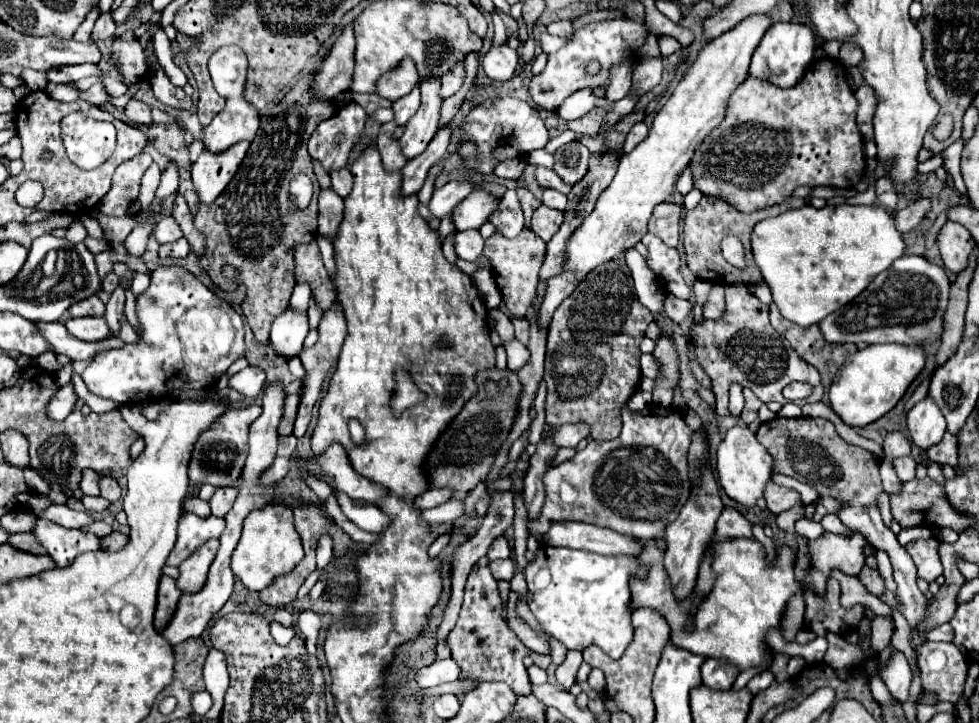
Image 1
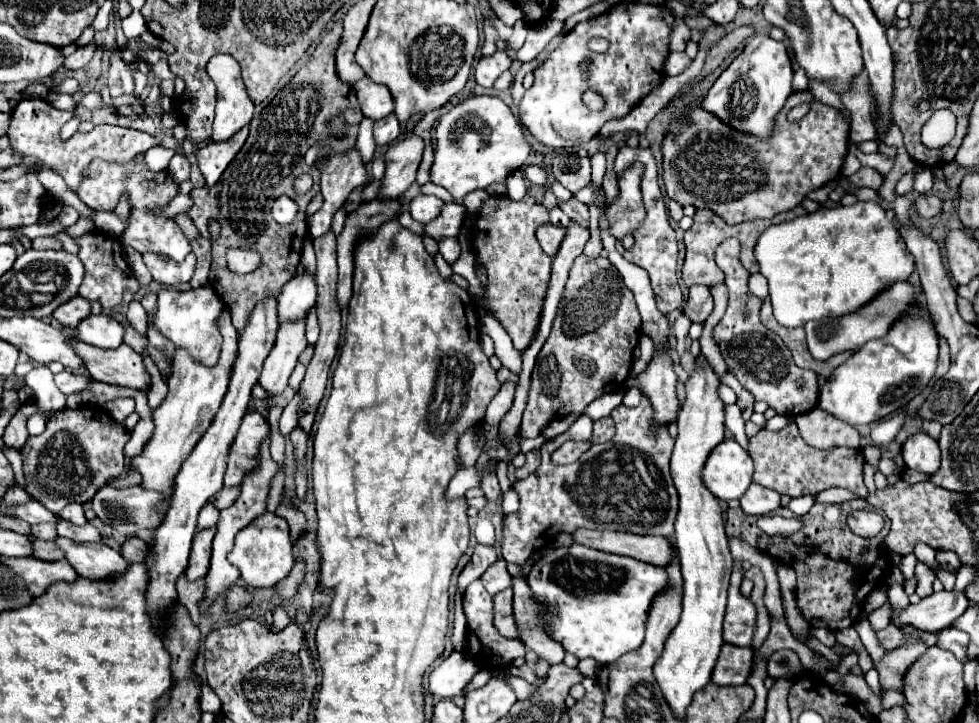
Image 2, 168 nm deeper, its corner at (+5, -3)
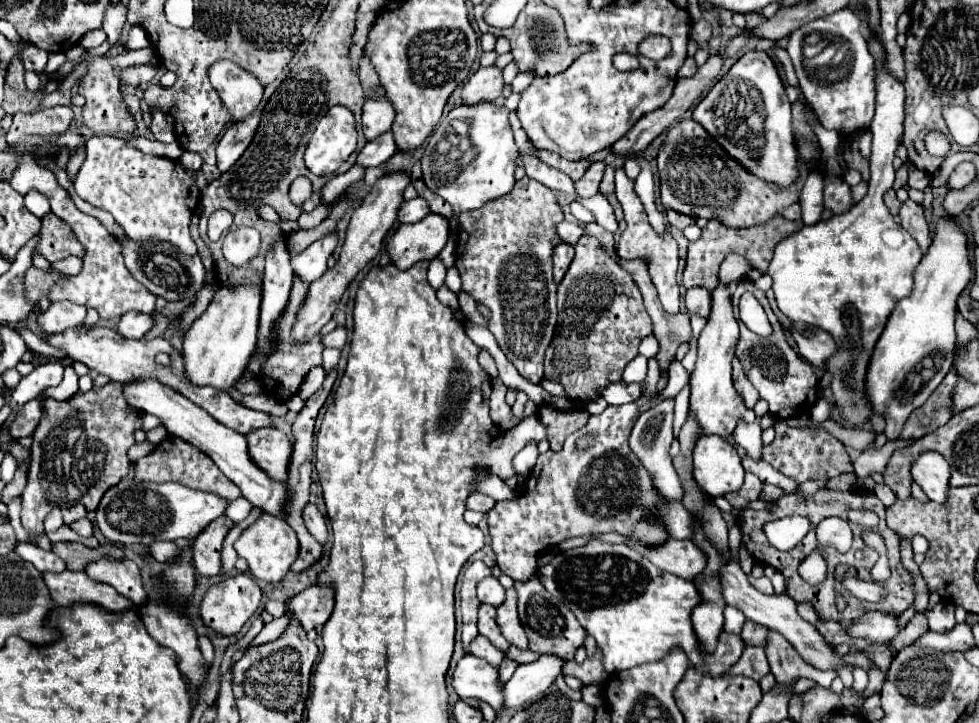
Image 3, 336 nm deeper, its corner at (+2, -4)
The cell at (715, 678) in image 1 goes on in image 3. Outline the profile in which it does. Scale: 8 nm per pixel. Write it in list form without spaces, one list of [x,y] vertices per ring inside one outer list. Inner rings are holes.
[[[746,647],[740,661],[728,671],[728,675],[744,675],[754,681],[760,681],[764,675],[770,673],[770,665],[764,653],[764,647]]]

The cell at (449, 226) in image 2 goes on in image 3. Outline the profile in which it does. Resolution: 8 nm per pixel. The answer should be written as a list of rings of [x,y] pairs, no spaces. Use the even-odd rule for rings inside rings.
[[[426,215],[412,225],[400,225],[386,241],[390,263],[398,269],[410,269],[418,261],[432,261],[448,239],[448,219],[440,215]]]

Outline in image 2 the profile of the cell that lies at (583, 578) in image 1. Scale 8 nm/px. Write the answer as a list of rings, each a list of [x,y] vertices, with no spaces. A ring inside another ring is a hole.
[[[561,546],[561,548],[545,548],[543,556],[533,564],[527,584],[533,592],[533,598],[543,604],[543,598],[547,602],[547,610],[551,614],[551,624],[547,626],[549,636],[557,640],[565,652],[575,654],[579,660],[583,658],[595,658],[599,664],[611,664],[621,654],[639,648],[643,636],[645,636],[645,620],[649,612],[649,604],[653,596],[665,588],[667,576],[661,566],[645,564],[639,560],[631,560],[617,554],[605,554],[587,546]]]

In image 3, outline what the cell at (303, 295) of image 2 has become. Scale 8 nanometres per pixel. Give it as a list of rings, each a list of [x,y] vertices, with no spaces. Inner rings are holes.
[[[332,231],[326,237],[312,243],[304,253],[292,257],[296,277],[300,277],[306,283],[320,279],[328,269],[328,257],[334,253],[336,245],[338,245],[338,231]]]

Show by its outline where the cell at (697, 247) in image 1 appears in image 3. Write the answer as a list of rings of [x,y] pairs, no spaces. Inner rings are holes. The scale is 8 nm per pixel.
[[[774,215],[770,221],[754,225],[754,227],[746,227],[746,229],[734,229],[734,227],[726,227],[718,221],[708,221],[708,225],[702,229],[702,237],[688,245],[688,261],[686,261],[686,269],[684,269],[684,275],[682,275],[682,285],[686,289],[690,289],[690,287],[712,289],[712,285],[716,285],[716,281],[718,281],[720,263],[724,261],[724,257],[728,253],[744,255],[754,265],[754,269],[766,273],[768,265],[772,261],[774,247],[782,239],[786,239],[792,233],[800,231],[802,227],[804,227],[802,221],[788,221],[782,215]]]

